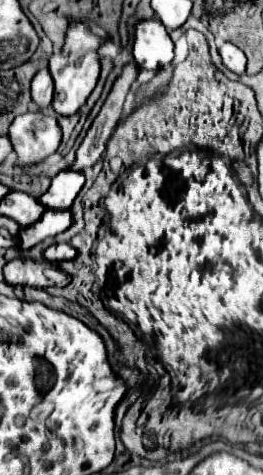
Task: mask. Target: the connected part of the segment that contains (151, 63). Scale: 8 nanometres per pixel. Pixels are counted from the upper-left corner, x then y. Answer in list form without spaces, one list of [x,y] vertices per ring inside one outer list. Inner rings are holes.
[[[139,20],[135,24],[133,56],[141,70],[159,70],[173,60],[173,40],[161,20]]]

